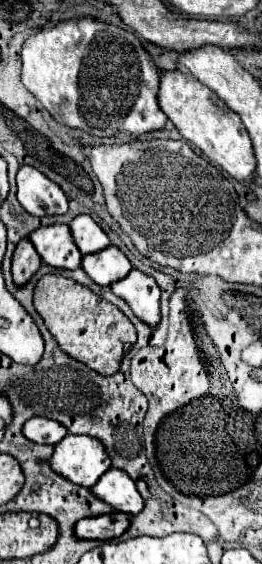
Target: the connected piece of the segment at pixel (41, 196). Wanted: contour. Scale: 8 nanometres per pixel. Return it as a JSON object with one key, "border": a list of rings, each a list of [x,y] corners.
{"border":[[[22,165],[16,175],[18,201],[34,217],[44,215],[64,215],[68,211],[68,199],[56,183],[46,175],[40,175],[36,167]]]}

